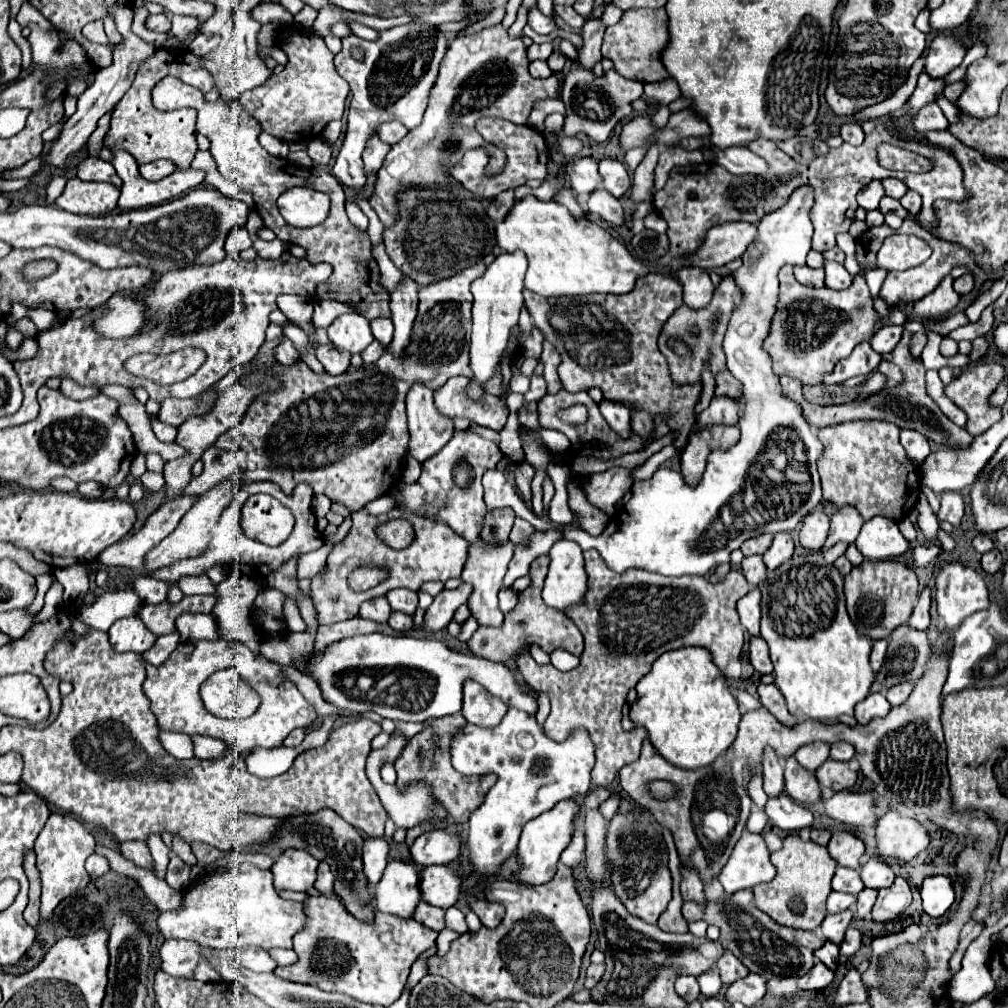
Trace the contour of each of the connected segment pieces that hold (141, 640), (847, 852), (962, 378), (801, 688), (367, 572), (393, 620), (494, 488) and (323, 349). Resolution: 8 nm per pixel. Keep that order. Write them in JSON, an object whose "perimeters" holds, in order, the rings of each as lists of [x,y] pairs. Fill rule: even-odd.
{"perimeters":[[[[137,615],[119,619],[109,629],[109,641],[115,651],[143,653],[153,647],[155,639],[157,637],[145,627],[145,623]]],[[[833,831],[833,837],[831,837],[827,849],[837,859],[839,865],[851,867],[851,869],[861,869],[861,857],[865,853],[865,845],[853,833]]],[[[1001,363],[969,365],[945,387],[947,397],[967,413],[969,433],[981,435],[999,421],[999,413],[989,405],[989,397],[1003,377],[1005,367]]],[[[807,553],[805,563],[803,559],[801,563],[787,561],[767,573],[759,589],[763,593],[761,637],[769,645],[775,665],[775,685],[783,693],[789,711],[801,719],[809,717],[817,721],[853,715],[853,707],[869,695],[869,687],[875,679],[869,665],[873,641],[859,635],[847,615],[843,575],[835,565],[825,563],[821,553]],[[801,565],[805,567],[805,579],[801,579]]],[[[363,565],[363,567],[357,567],[357,569],[351,571],[351,575],[349,575],[349,587],[353,591],[367,591],[367,589],[379,585],[381,581],[385,581],[385,577],[389,577],[387,569]]],[[[393,611],[391,617],[389,617],[389,625],[395,629],[395,631],[409,631],[413,627],[413,619],[401,611]]],[[[499,469],[485,473],[483,477],[483,487],[485,487],[485,505],[487,509],[495,509],[495,507],[513,507],[517,517],[525,519],[531,523],[531,519],[535,517],[533,511],[523,503],[523,499],[519,499],[517,489],[507,481],[505,473],[501,473]]],[[[321,345],[315,349],[315,353],[317,353],[317,359],[321,361],[321,365],[325,367],[325,371],[331,375],[341,375],[349,367],[351,355],[341,349],[335,349],[333,345]]]]}

